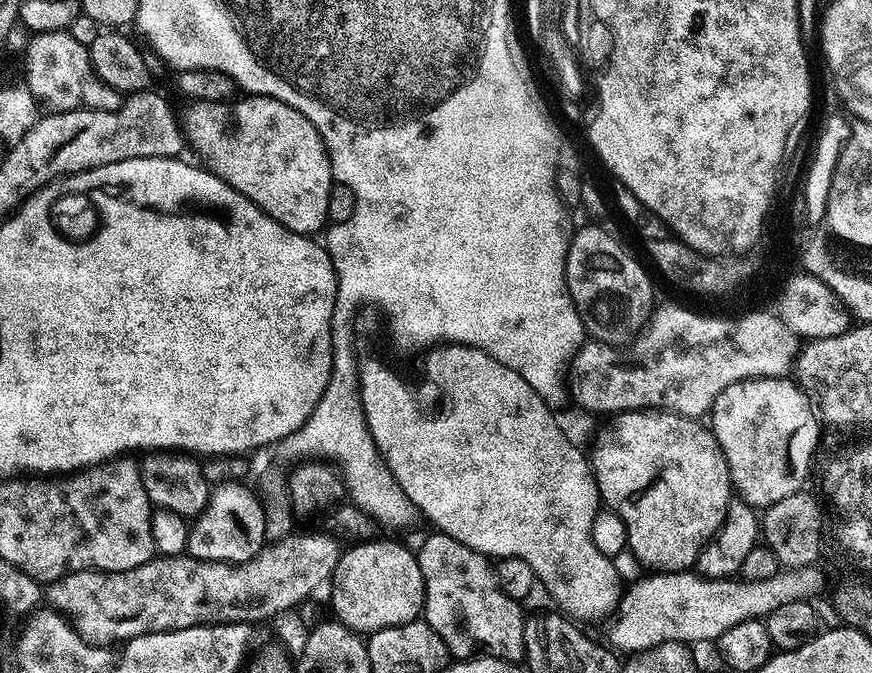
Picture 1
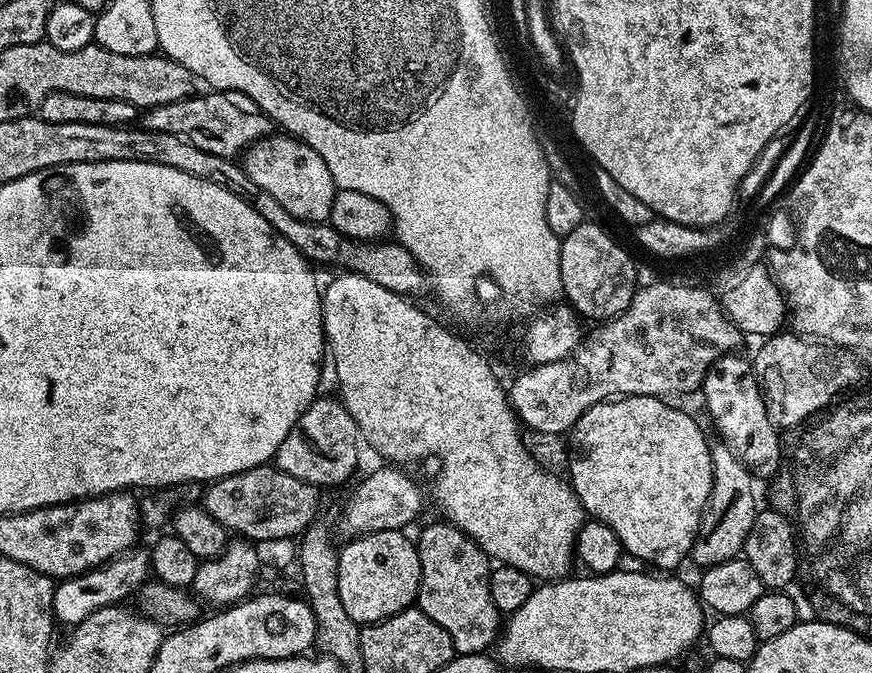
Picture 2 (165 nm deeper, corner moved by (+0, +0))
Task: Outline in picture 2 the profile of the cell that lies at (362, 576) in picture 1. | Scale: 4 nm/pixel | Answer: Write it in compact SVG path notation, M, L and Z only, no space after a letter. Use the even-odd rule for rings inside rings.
M400 530L371 532L368 536L349 539L345 543L348 545L339 549L338 594L342 598L342 606L346 606L346 614L350 614L350 618L354 618L356 624L376 624L380 620L404 612L417 603L420 595L420 559L415 543L411 539L408 541L404 535Z

